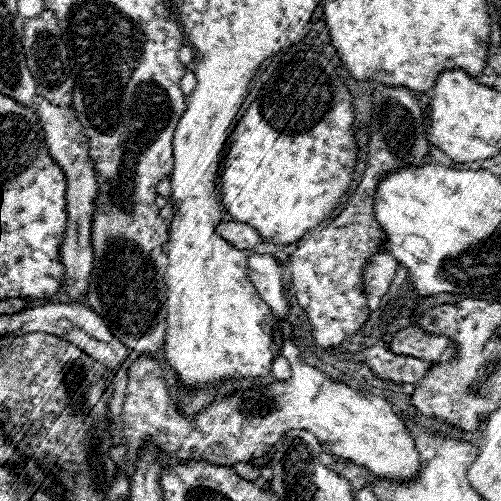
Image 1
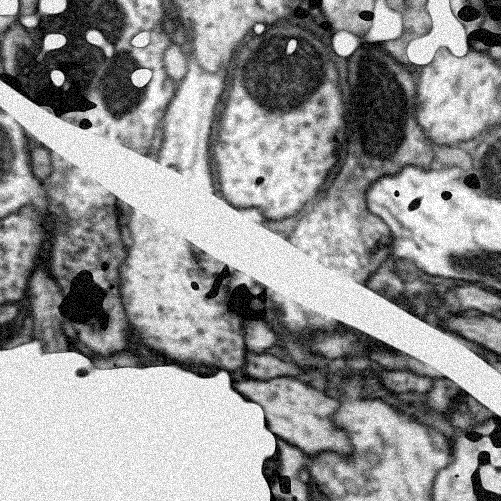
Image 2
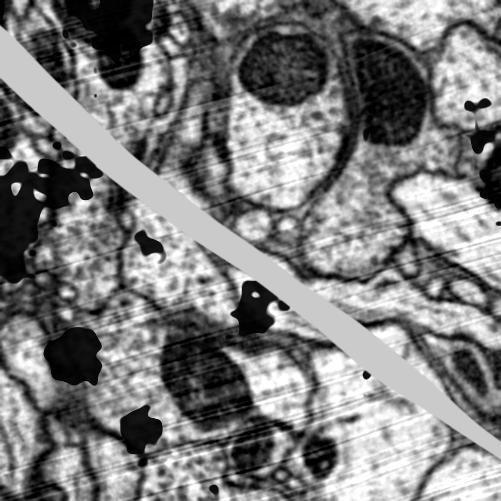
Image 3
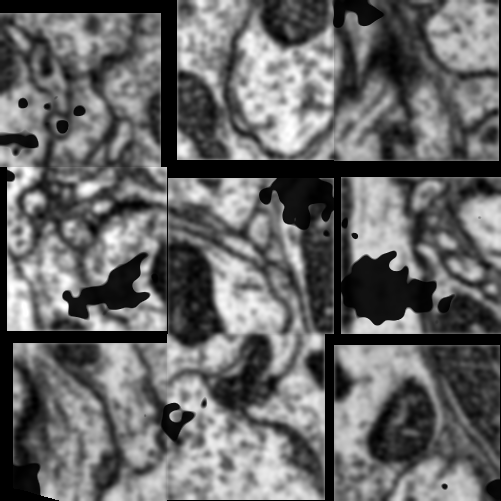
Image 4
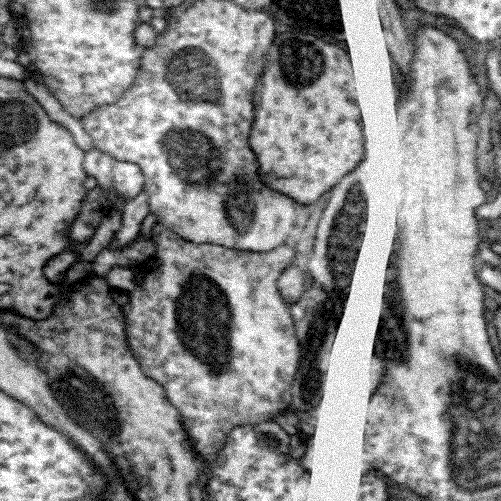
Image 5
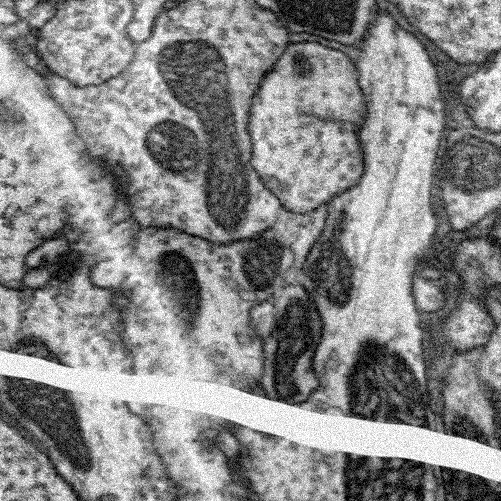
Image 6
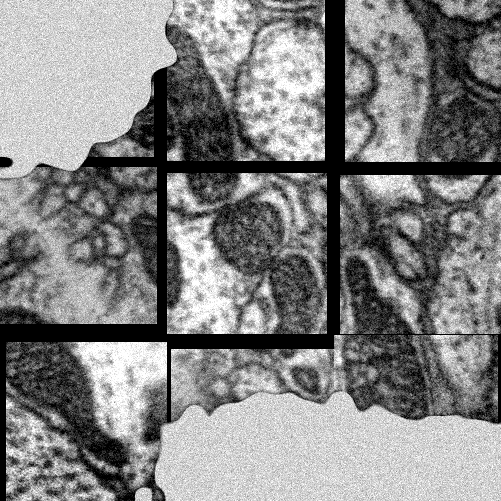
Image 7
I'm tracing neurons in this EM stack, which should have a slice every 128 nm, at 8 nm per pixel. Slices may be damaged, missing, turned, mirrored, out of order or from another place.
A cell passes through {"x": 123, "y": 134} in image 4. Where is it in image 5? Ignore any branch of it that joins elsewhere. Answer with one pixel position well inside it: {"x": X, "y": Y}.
{"x": 136, "y": 211}

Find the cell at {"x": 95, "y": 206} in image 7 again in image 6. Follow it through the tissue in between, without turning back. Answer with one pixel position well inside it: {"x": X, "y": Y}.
{"x": 100, "y": 194}

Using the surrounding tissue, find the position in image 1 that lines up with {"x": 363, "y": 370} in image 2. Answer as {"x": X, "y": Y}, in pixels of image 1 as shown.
{"x": 398, "y": 355}

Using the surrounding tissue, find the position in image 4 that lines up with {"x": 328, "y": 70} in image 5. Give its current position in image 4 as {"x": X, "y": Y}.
{"x": 325, "y": 18}

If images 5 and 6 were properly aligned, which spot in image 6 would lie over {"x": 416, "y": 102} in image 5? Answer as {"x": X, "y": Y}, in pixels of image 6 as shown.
{"x": 383, "y": 122}

